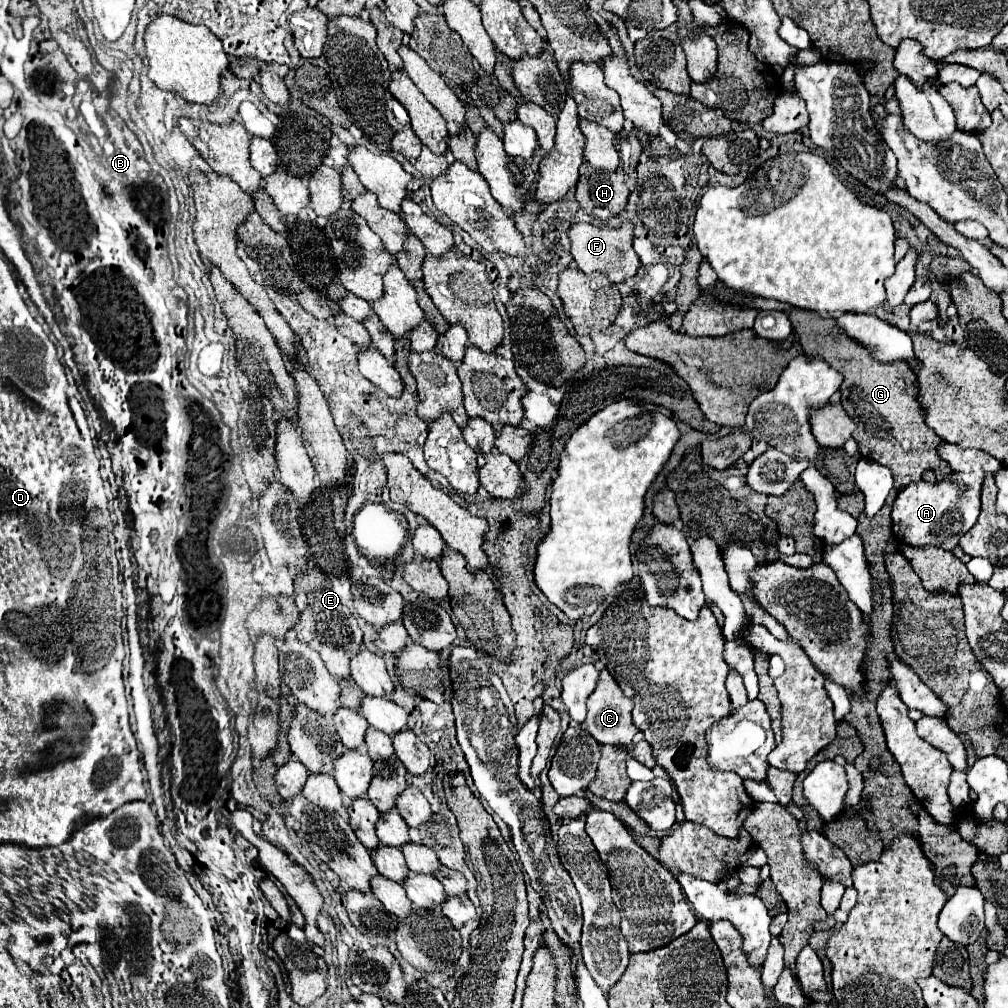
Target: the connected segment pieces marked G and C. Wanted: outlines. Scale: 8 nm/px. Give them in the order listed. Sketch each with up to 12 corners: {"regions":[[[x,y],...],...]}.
{"regions":[[[791,310],[803,354],[843,376],[861,456],[895,490],[947,466],[905,362],[883,364],[833,316]],[[599,672],[585,730],[601,744],[629,746],[639,732],[633,702]]]}

